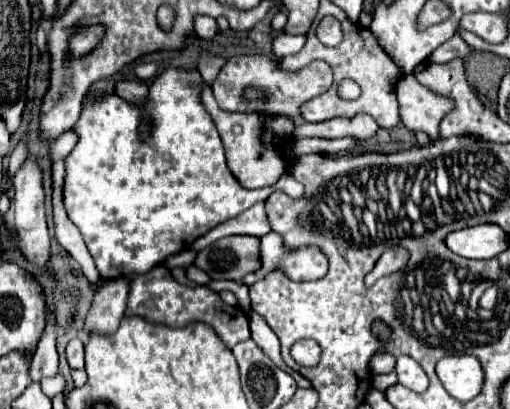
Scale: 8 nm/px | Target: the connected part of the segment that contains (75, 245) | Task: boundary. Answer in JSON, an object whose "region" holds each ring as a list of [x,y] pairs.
{"region":[[[62,159],[52,165],[52,215],[54,215],[54,231],[58,243],[80,263],[82,273],[90,281],[98,281],[100,275],[96,271],[94,259],[88,253],[88,247],[82,239],[82,233],[74,223],[70,223],[64,205],[62,205],[62,183],[64,183],[64,163]]]}

